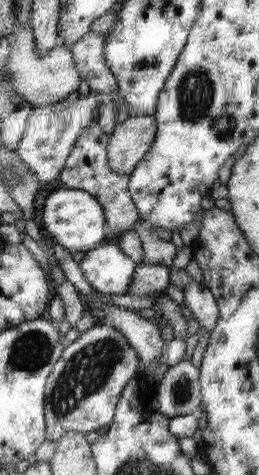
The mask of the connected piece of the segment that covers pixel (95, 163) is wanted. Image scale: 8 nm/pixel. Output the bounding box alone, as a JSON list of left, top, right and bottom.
[59,122,140,235]

